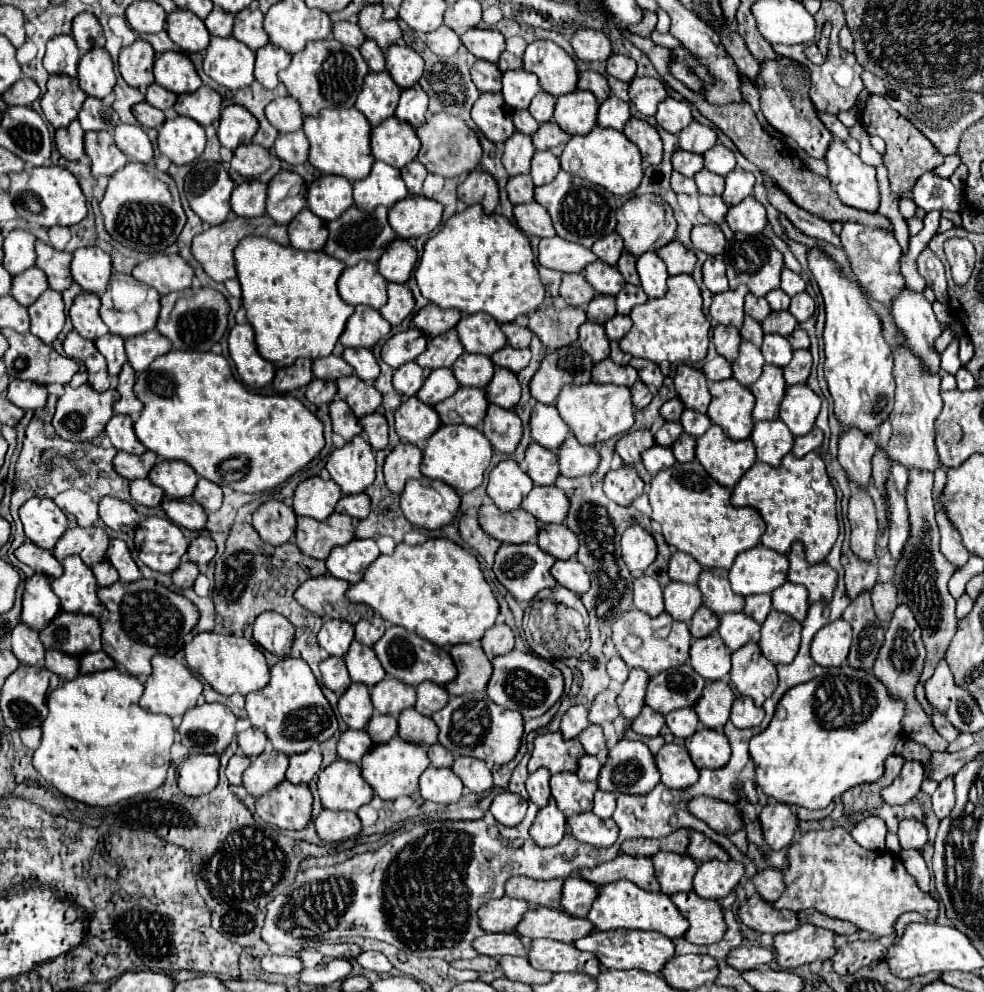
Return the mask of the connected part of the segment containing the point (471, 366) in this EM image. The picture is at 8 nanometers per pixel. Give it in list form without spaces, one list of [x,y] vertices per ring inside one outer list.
[[[464,352],[452,366],[452,372],[460,386],[486,388],[494,376],[494,364],[484,354],[468,354]]]

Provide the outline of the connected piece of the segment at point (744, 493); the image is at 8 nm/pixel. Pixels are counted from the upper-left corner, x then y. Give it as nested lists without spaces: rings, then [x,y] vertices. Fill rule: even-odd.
[[[812,452],[804,458],[788,454],[780,468],[772,468],[764,462],[756,462],[734,486],[732,506],[750,506],[760,512],[766,532],[762,544],[780,554],[788,554],[792,542],[802,542],[806,548],[806,560],[810,564],[820,564],[832,550],[838,538],[838,520],[836,520],[836,492],[826,474],[822,458]]]

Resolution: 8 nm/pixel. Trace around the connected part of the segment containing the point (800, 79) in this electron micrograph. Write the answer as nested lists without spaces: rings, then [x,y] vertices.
[[[778,58],[776,62],[766,60],[760,66],[762,66],[762,72],[756,80],[756,88],[760,90],[762,114],[768,120],[768,124],[774,126],[780,134],[792,138],[808,156],[824,160],[826,150],[834,136],[818,120],[816,110],[810,102],[810,96],[808,96],[810,74],[808,74],[808,70],[804,70],[798,62],[794,62],[790,58]]]

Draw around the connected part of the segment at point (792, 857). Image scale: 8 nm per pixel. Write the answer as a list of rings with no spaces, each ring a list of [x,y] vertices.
[[[842,826],[830,828],[830,830],[812,830],[794,840],[788,850],[786,850],[786,866],[782,870],[784,874],[784,892],[782,896],[772,904],[778,910],[792,910],[792,912],[802,912],[802,910],[818,910],[830,918],[846,920],[852,922],[858,930],[866,930],[874,936],[888,936],[892,934],[892,926],[896,924],[898,916],[910,910],[916,910],[928,918],[928,922],[934,922],[938,916],[938,902],[930,896],[924,894],[916,880],[908,874],[904,868],[902,860],[898,854],[892,854],[888,850],[864,850],[858,846],[850,832]]]

